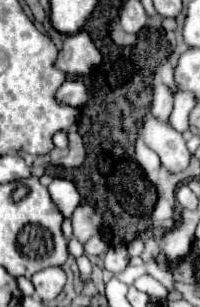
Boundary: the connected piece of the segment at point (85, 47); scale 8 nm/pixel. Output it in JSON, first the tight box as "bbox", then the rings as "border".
{"bbox":[56,31,102,75],"border":[[[78,31],[66,37],[56,65],[68,75],[90,75],[90,71],[98,67],[100,61],[102,55],[92,43],[90,35],[86,31]]]}

